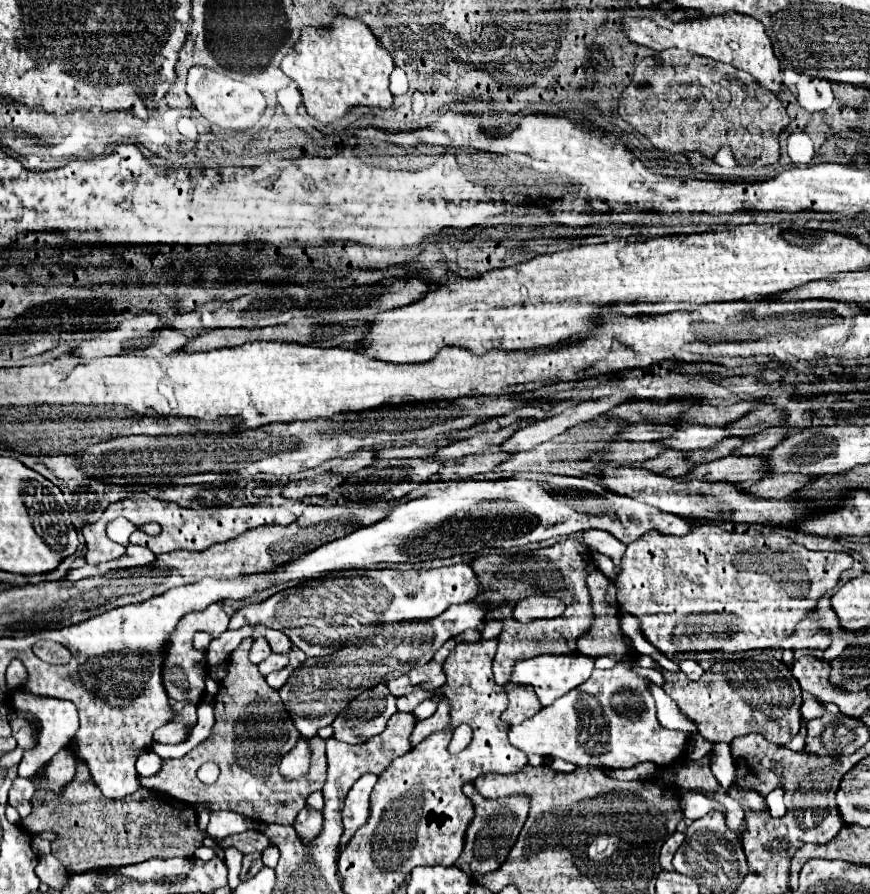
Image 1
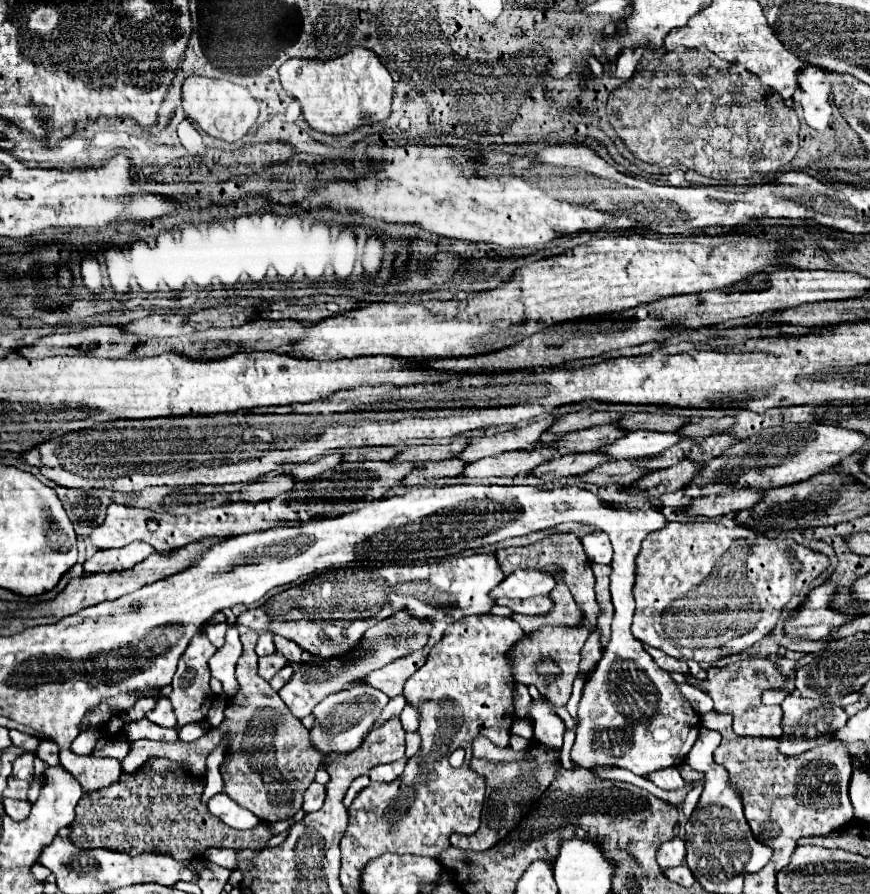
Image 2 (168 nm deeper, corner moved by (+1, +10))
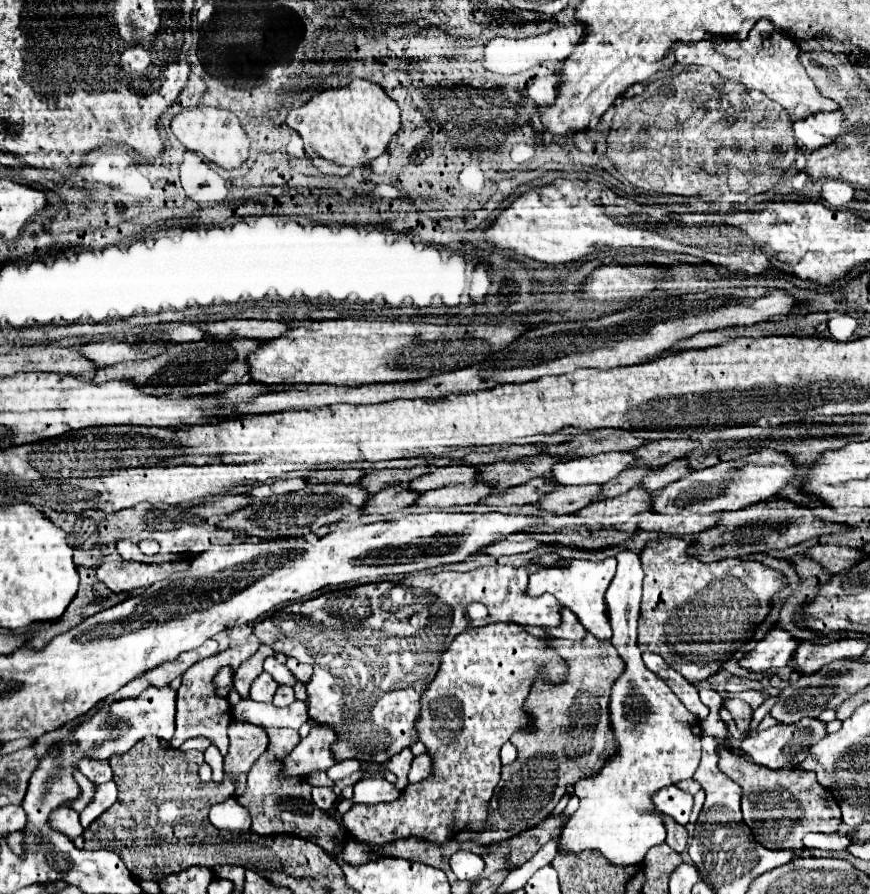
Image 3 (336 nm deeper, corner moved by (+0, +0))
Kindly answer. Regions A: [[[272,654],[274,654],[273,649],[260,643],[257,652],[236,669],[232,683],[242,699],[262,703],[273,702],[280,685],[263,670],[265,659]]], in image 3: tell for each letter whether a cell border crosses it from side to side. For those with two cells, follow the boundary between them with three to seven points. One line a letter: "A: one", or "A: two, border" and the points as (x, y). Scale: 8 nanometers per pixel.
A: two, border (263, 672), (252, 681), (249, 687), (248, 697), (250, 699)

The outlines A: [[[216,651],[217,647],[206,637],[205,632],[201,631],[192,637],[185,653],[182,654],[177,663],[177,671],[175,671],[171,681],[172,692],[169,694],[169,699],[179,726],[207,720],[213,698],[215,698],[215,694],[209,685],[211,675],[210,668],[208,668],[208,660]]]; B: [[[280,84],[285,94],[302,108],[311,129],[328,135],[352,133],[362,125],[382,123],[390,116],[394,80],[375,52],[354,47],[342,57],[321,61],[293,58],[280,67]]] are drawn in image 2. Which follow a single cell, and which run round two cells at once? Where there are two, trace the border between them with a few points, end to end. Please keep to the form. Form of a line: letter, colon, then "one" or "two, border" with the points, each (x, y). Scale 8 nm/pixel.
A: one
B: one

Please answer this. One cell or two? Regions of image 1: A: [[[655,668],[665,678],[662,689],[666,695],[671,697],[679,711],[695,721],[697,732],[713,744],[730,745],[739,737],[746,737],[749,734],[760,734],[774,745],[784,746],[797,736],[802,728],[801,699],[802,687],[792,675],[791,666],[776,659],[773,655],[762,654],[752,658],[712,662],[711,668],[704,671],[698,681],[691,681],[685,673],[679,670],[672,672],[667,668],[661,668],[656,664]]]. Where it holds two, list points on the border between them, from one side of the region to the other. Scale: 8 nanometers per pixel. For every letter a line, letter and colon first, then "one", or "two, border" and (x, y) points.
A: one

